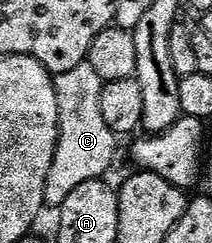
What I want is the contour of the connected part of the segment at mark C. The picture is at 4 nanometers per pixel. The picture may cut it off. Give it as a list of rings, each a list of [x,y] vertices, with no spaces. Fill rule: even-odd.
[[[84,61],[71,71],[56,74],[53,79],[55,103],[59,103],[59,139],[55,147],[55,159],[51,159],[51,171],[47,171],[47,187],[43,187],[45,204],[53,211],[60,210],[61,204],[75,187],[88,181],[100,181],[117,157],[118,134],[107,127],[99,98],[103,96],[105,82],[99,79],[91,63]]]

